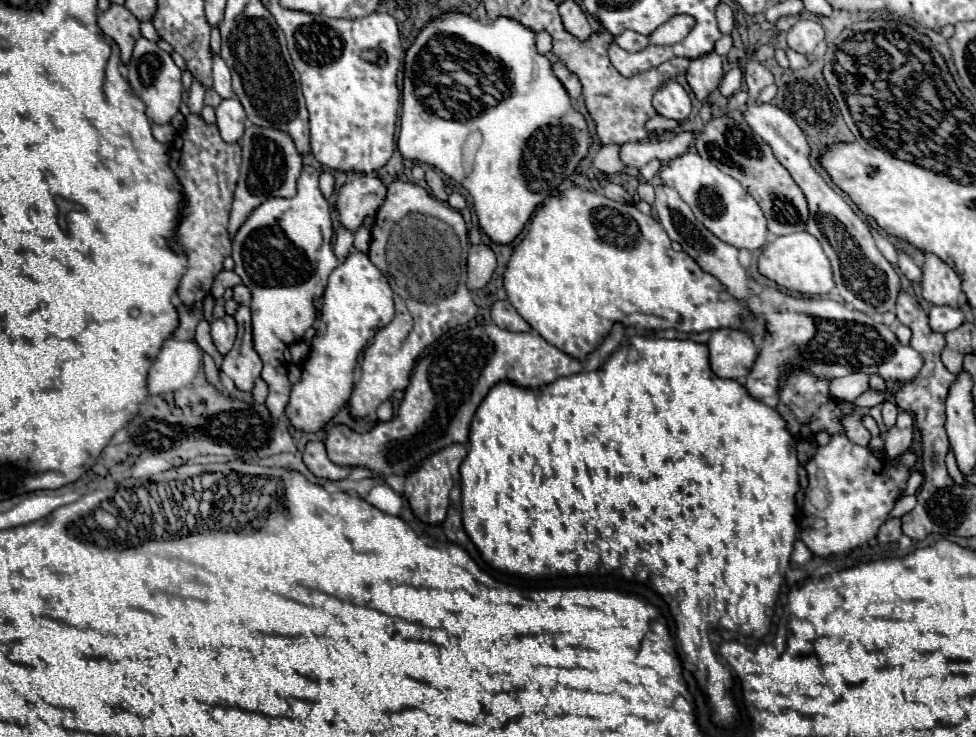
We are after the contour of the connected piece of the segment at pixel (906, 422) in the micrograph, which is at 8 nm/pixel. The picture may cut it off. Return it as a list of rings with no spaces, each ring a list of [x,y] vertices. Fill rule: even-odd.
[[[901,412],[897,418],[897,424],[893,428],[889,428],[887,434],[881,432],[881,436],[885,438],[885,452],[887,452],[887,460],[891,464],[897,464],[901,454],[905,450],[909,450],[911,440],[913,440],[913,418],[907,412]]]

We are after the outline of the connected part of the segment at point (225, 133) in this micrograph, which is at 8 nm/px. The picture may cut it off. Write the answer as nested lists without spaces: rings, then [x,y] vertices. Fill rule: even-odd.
[[[237,98],[223,100],[217,106],[217,128],[221,132],[221,138],[229,144],[239,142],[243,136],[243,122],[245,122],[245,110],[241,108],[241,102]]]

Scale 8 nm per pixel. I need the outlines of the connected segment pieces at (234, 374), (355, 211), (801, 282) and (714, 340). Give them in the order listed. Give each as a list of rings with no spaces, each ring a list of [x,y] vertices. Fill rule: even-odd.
[[[241,304],[237,314],[237,340],[235,346],[227,356],[223,356],[223,374],[227,374],[235,386],[243,392],[251,392],[255,386],[255,380],[261,374],[261,360],[257,352],[253,350],[253,340],[251,340],[251,310],[249,306]]]
[[[357,176],[351,178],[341,190],[337,200],[337,212],[341,224],[355,232],[363,226],[363,220],[371,216],[385,200],[387,188],[377,176]]]
[[[795,232],[787,236],[779,236],[777,240],[769,242],[757,260],[757,268],[763,276],[773,280],[779,288],[803,296],[825,296],[833,288],[833,276],[829,260],[815,236],[809,232]]]
[[[721,328],[713,330],[711,338],[707,340],[711,370],[719,378],[743,378],[749,374],[753,360],[757,358],[757,348],[749,334],[741,330]],[[743,346],[745,346],[745,362],[743,362]]]

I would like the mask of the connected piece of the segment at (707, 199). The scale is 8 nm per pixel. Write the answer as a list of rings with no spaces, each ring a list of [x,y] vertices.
[[[687,152],[677,160],[665,164],[659,172],[659,178],[663,180],[663,184],[675,188],[681,194],[681,198],[691,206],[697,220],[719,240],[735,248],[747,250],[757,250],[765,244],[767,220],[757,202],[745,192],[745,188],[737,180],[723,174],[709,160],[703,160],[697,152]]]

